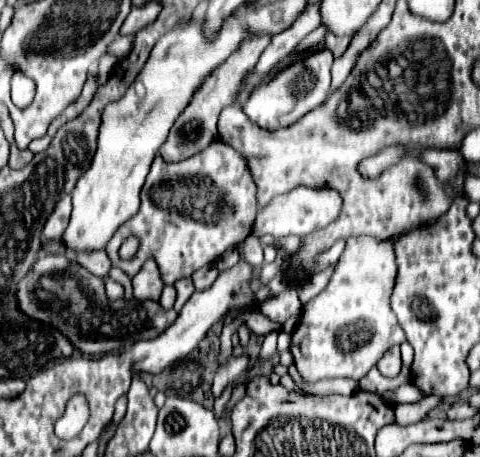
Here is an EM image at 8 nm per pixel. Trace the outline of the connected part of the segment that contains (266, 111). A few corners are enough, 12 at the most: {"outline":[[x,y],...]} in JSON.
{"outline":[[327,48],[255,88],[243,110],[261,128],[295,124],[327,100]]}

